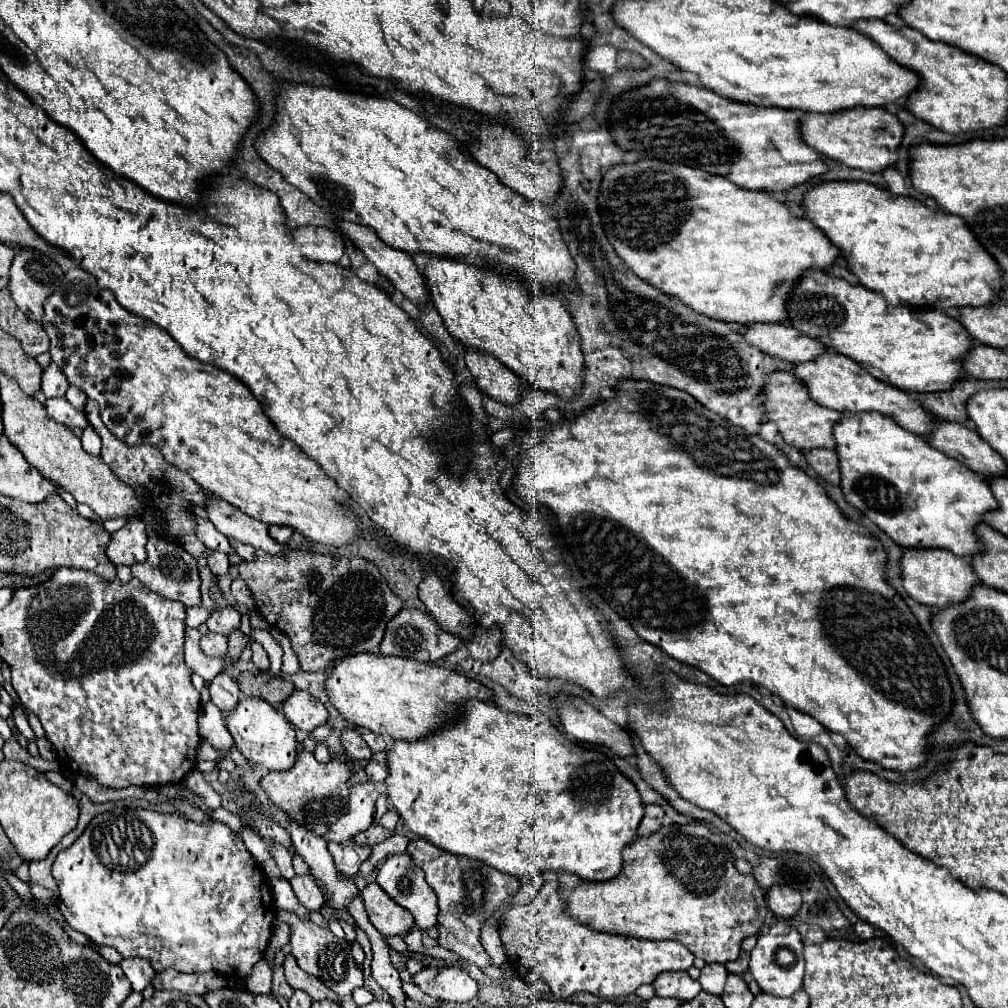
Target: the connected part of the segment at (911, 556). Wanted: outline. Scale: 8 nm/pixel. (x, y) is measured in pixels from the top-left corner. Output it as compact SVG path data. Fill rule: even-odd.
M906 548L902 556L902 582L906 592L920 604L946 608L948 604L960 604L970 598L974 586L980 584L970 558L954 556L950 550L934 550L934 548Z

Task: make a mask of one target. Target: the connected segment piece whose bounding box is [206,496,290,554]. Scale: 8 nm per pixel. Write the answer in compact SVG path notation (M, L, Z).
M208 498L206 500L206 512L212 524L216 526L218 532L222 532L228 538L252 544L256 550L264 552L284 552L290 548L288 544L280 544L270 538L268 534L268 524L262 524L260 520L254 520L246 512L240 512L236 506L232 506L226 500L220 498Z

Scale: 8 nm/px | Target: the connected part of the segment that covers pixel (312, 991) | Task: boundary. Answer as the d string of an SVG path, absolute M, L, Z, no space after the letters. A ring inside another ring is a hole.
M286 956L286 962L284 962L284 972L286 972L286 980L292 988L296 990L304 990L312 996L312 1000L322 1000L322 998L330 998L334 1000L336 1004L340 1004L340 996L334 994L328 986L324 986L318 978L306 974L304 970L300 970L300 966L296 964L294 956Z

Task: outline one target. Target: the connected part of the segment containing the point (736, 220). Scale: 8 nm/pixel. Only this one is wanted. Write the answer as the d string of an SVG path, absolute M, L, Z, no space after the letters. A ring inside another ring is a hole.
M642 160L614 166L604 172L598 206L614 250L638 278L676 296L696 312L722 322L788 322L786 302L798 276L806 270L828 270L842 256L820 228L814 228L806 218L794 216L774 194L746 190L722 176L684 164Z

